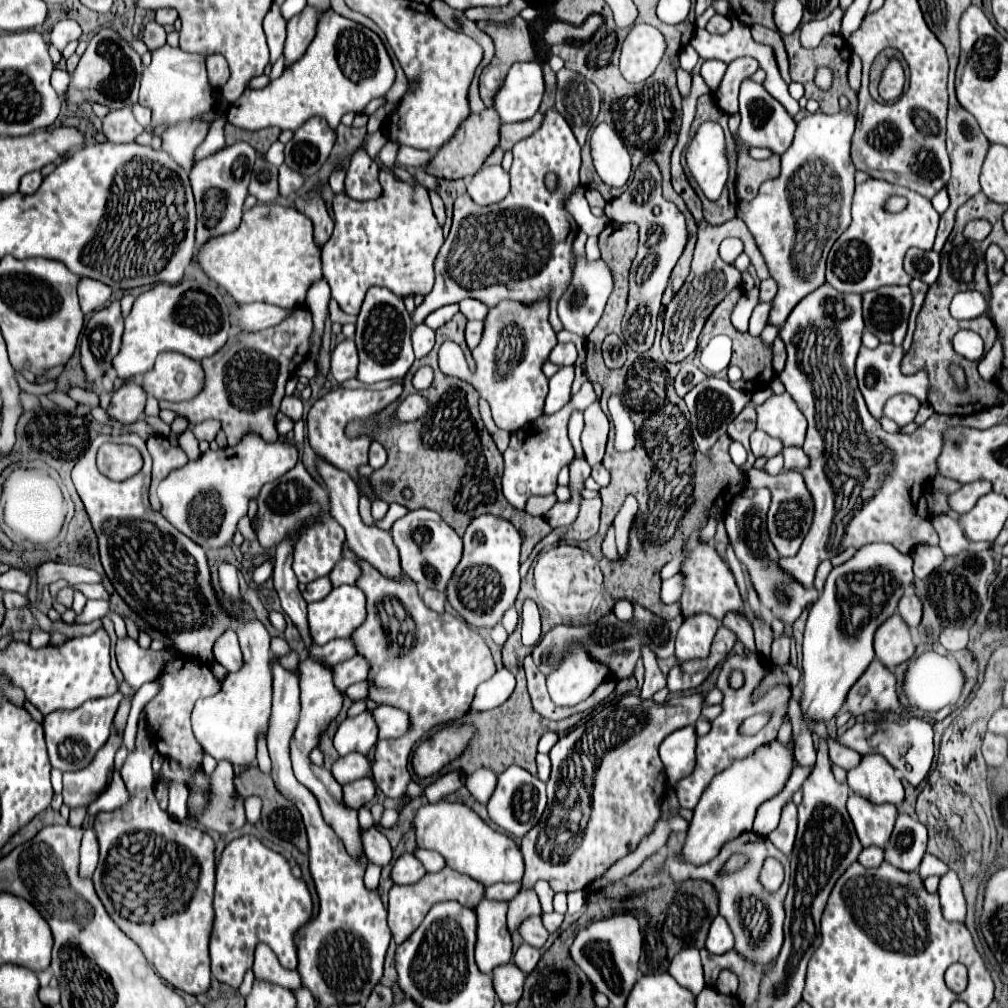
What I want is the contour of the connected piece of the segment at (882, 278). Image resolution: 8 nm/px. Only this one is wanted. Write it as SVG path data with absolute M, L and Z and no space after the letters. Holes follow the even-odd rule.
M870 178L856 186L852 202L852 224L836 240L826 264L826 282L838 292L866 294L882 286L900 284L908 286L912 276L904 270L904 256L910 246L932 250L940 214L932 208L932 202L924 196L896 186L886 180ZM892 196L904 196L908 200L902 212L888 212L886 202Z

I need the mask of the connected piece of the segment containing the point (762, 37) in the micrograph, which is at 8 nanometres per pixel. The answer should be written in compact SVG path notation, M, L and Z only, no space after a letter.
M751 26L752 38L754 42L760 42L760 44L766 44L774 50L774 56L776 56L776 62L778 62L778 70L780 70L780 76L790 82L790 76L788 76L788 56L786 56L786 50L784 50L784 44L782 44L782 38L776 30L770 30L766 26Z

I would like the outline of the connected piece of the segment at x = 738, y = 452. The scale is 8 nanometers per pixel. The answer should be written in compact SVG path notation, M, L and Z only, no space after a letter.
M735 440L732 442L732 448L730 448L730 456L732 456L734 464L739 467L746 462L746 450L740 442Z

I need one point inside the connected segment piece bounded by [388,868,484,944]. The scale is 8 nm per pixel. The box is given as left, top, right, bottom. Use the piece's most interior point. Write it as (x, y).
(408, 904)

